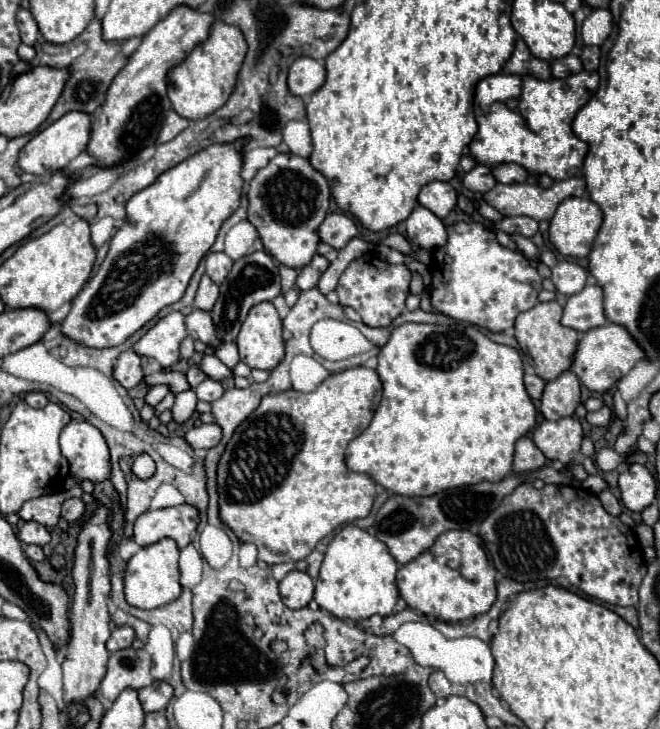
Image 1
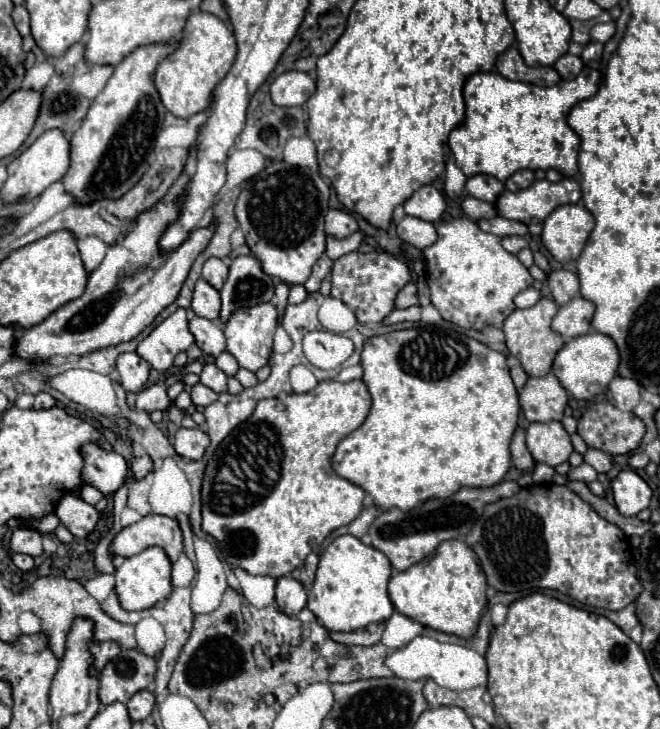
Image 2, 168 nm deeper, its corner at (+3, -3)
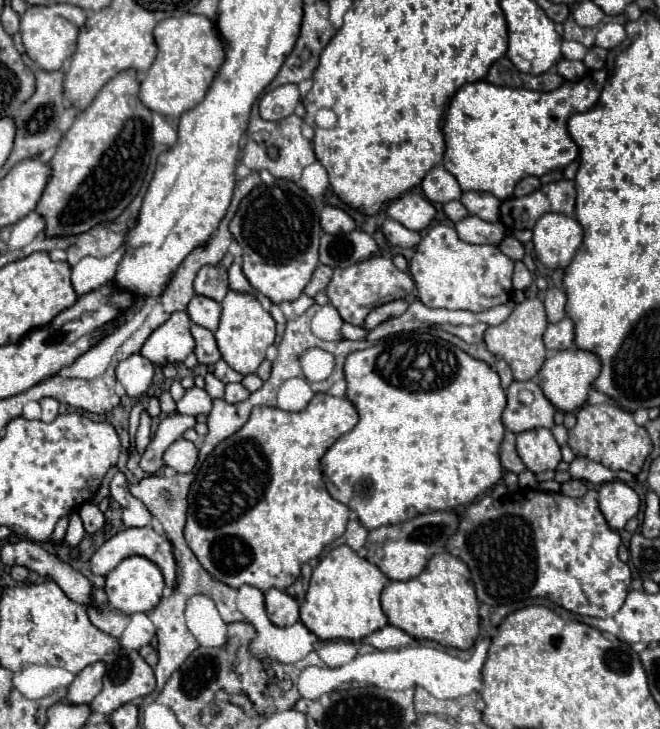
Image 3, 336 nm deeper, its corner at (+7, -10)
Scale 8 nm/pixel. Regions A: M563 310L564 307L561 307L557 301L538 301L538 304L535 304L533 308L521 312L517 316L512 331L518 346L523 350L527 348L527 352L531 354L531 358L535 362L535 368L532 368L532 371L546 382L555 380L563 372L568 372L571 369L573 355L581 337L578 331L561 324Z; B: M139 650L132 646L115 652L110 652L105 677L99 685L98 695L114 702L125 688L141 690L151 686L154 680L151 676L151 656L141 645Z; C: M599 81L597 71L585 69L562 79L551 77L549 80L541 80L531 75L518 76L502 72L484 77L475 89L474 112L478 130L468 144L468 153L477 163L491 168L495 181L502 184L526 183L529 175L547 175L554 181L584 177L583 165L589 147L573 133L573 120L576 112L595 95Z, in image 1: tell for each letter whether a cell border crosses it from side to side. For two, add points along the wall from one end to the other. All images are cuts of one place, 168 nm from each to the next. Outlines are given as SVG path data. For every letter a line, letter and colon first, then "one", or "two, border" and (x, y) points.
A: one
B: one
C: two, border (491, 168), (499, 163), (514, 162), (521, 165), (529, 174)

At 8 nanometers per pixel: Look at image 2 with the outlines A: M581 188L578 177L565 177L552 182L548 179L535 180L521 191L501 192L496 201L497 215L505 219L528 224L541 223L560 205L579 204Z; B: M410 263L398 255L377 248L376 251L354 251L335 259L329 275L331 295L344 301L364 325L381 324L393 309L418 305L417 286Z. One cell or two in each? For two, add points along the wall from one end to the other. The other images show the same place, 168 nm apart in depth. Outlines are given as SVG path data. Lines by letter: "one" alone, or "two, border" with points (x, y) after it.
A: one
B: two, border (413, 281), (409, 281), (395, 295), (393, 299), (395, 307)

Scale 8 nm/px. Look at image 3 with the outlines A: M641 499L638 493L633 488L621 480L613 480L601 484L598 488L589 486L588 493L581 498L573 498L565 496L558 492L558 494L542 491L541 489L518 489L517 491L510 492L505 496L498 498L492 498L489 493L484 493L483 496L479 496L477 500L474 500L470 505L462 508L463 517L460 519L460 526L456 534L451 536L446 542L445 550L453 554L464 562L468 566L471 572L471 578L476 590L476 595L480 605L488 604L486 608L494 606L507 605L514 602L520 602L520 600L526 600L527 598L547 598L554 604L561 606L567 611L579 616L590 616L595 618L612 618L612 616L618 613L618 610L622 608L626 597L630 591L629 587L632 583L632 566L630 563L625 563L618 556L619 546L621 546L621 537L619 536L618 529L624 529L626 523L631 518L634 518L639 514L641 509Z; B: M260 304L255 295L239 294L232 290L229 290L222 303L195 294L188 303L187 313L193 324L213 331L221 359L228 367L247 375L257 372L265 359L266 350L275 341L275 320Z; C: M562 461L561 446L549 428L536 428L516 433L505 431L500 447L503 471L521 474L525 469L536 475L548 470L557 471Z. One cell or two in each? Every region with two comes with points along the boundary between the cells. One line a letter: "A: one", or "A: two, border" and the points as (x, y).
A: two, border (598, 488), (599, 510), (605, 521), (616, 530)
B: two, border (221, 303), (221, 312), (215, 331)
C: two, border (517, 435), (515, 450), (526, 468)

